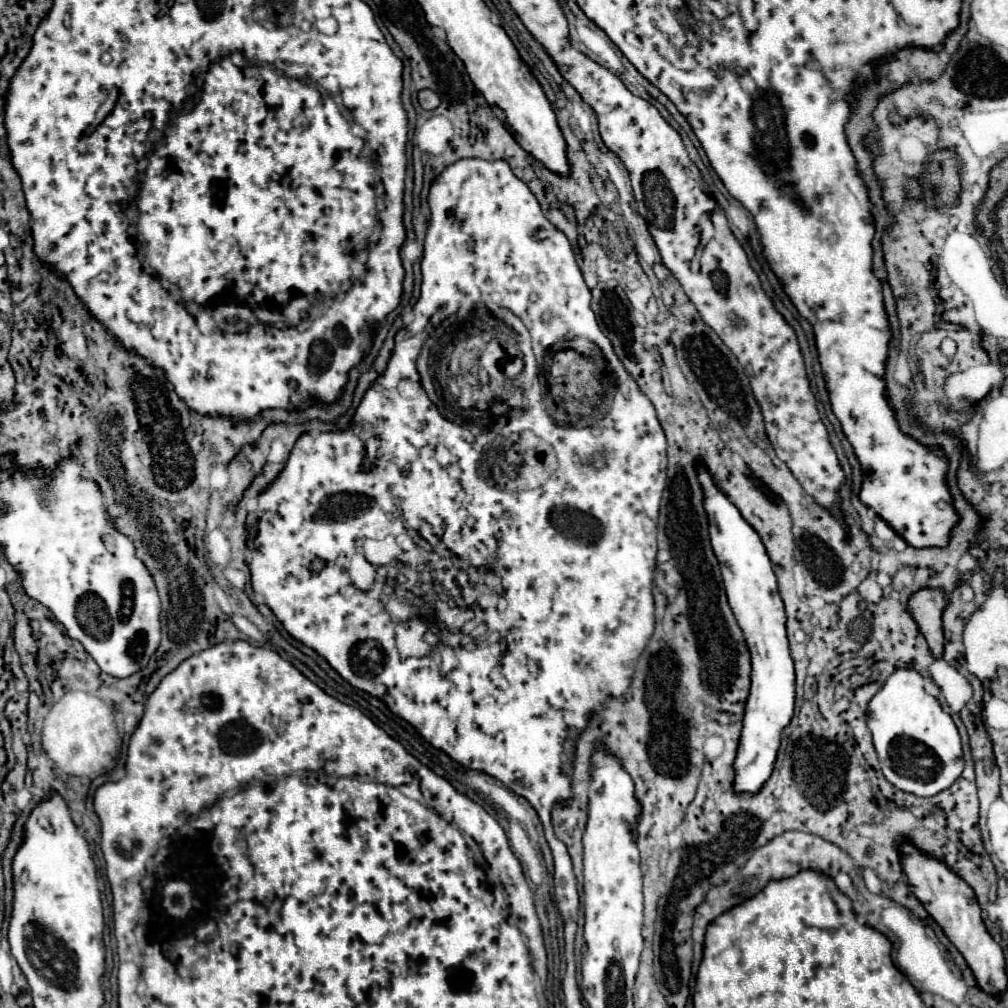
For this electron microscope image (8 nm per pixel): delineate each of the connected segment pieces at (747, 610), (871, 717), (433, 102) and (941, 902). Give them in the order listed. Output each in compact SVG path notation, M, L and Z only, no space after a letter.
M697 465L697 475L705 493L711 545L721 565L729 605L733 609L739 627L745 633L753 663L751 695L745 703L743 729L737 757L733 763L735 779L731 787L737 795L739 793L755 795L771 777L777 759L777 749L781 745L781 733L789 725L795 705L795 669L793 659L789 655L789 643L785 633L785 609L777 591L777 579L769 555L757 531L741 517L737 507L721 493L711 473L703 465Z
M897 669L885 681L885 685L875 693L875 697L869 701L869 707L867 707L867 727L873 735L873 745L875 745L885 779L901 791L913 793L917 797L937 795L939 791L951 787L965 767L961 739L953 719L941 709L935 697L925 693L923 677L913 669Z
M423 89L423 91L419 91L419 103L421 103L423 109L433 111L435 107L439 107L439 97L437 97L433 91Z
M911 843L903 845L903 871L909 879L911 893L923 903L925 911L937 921L949 941L957 947L957 951L965 957L969 969L975 975L977 987L993 997L1001 997L1007 989L1007 973L1005 973L1005 957L995 939L987 933L985 923L981 919L981 909L975 899L971 887L955 875L943 861L937 861L925 853L921 853Z

